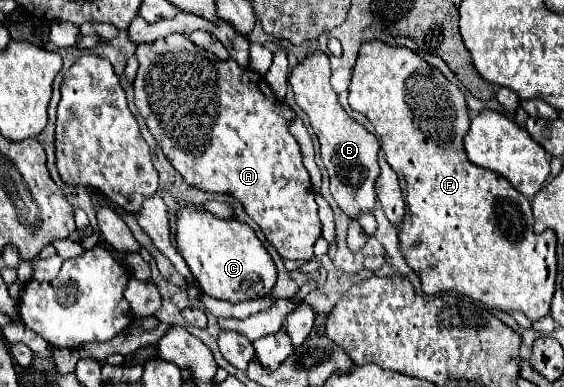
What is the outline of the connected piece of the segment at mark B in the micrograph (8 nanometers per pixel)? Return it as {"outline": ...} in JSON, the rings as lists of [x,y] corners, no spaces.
{"outline":[[[311,49],[309,55],[291,71],[289,85],[293,87],[297,105],[309,115],[311,127],[321,143],[321,159],[331,177],[333,199],[349,217],[357,217],[359,211],[371,211],[377,203],[373,183],[379,175],[379,141],[361,123],[353,121],[341,107],[337,93],[329,83],[329,55],[321,49]]]}

